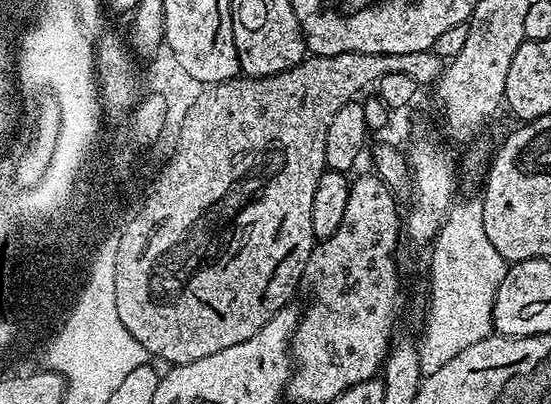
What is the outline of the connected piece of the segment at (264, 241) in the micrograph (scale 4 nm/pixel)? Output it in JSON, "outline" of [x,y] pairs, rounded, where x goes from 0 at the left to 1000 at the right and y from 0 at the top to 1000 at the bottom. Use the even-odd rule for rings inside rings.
{"outline":[[[786,126],[762,131],[726,131],[724,136],[684,136],[682,131],[610,131],[608,136],[564,134],[548,153],[506,186],[475,193],[426,191],[412,205],[392,205],[376,213],[370,230],[350,255],[348,270],[336,282],[334,312],[312,344],[316,376],[285,416],[281,458],[270,500],[258,517],[258,530],[245,540],[236,532],[236,550],[220,582],[218,619],[211,639],[211,775],[218,775],[218,795],[225,795],[225,814],[261,854],[267,881],[296,889],[301,903],[321,903],[341,894],[363,894],[363,884],[385,884],[385,874],[399,874],[399,864],[414,864],[421,854],[436,854],[436,844],[450,844],[457,824],[472,824],[479,804],[486,804],[492,785],[528,748],[534,718],[543,718],[548,678],[559,656],[559,636],[572,606],[566,567],[566,493],[574,488],[574,458],[581,458],[581,438],[595,418],[588,349],[595,329],[595,309],[603,309],[603,290],[624,270],[632,252],[648,248],[666,223],[664,213],[684,208],[704,181],[733,181],[755,200],[760,218],[786,218],[802,188],[806,149]]]}

